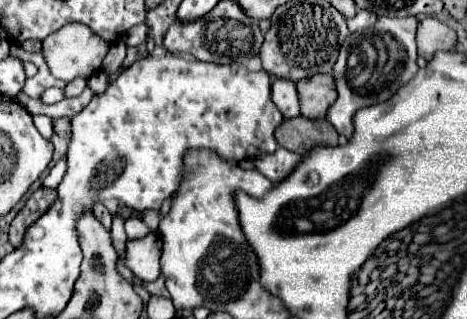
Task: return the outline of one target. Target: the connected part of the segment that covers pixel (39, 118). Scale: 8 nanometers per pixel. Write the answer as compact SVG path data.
M34 115L34 125L40 131L40 135L44 135L46 139L52 137L52 117L46 115Z

